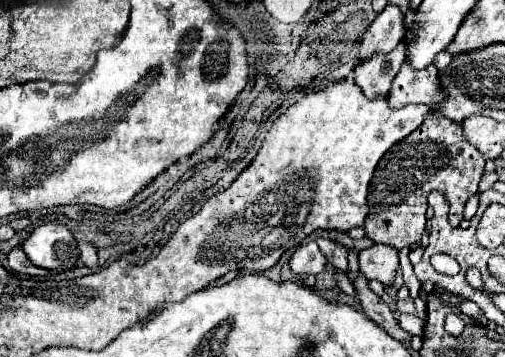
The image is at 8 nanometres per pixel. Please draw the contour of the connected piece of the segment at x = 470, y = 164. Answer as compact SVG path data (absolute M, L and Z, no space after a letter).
M429 114L409 138L397 142L381 158L367 196L369 214L365 218L365 232L373 242L397 250L419 244L425 230L427 198L433 190L439 190L447 198L451 226L459 226L463 220L463 206L477 192L485 166L483 154L465 142L461 130L461 124L449 122L449 118L441 114Z

